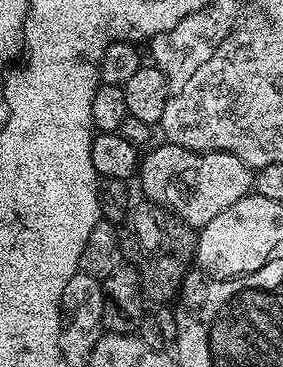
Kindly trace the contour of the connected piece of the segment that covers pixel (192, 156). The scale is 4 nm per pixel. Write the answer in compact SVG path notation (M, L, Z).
M162 144L156 150L148 149L142 155L137 179L143 185L148 203L166 207L180 222L192 228L201 228L225 208L233 208L237 200L247 197L253 190L253 170L237 156L214 150L198 154L180 146Z

